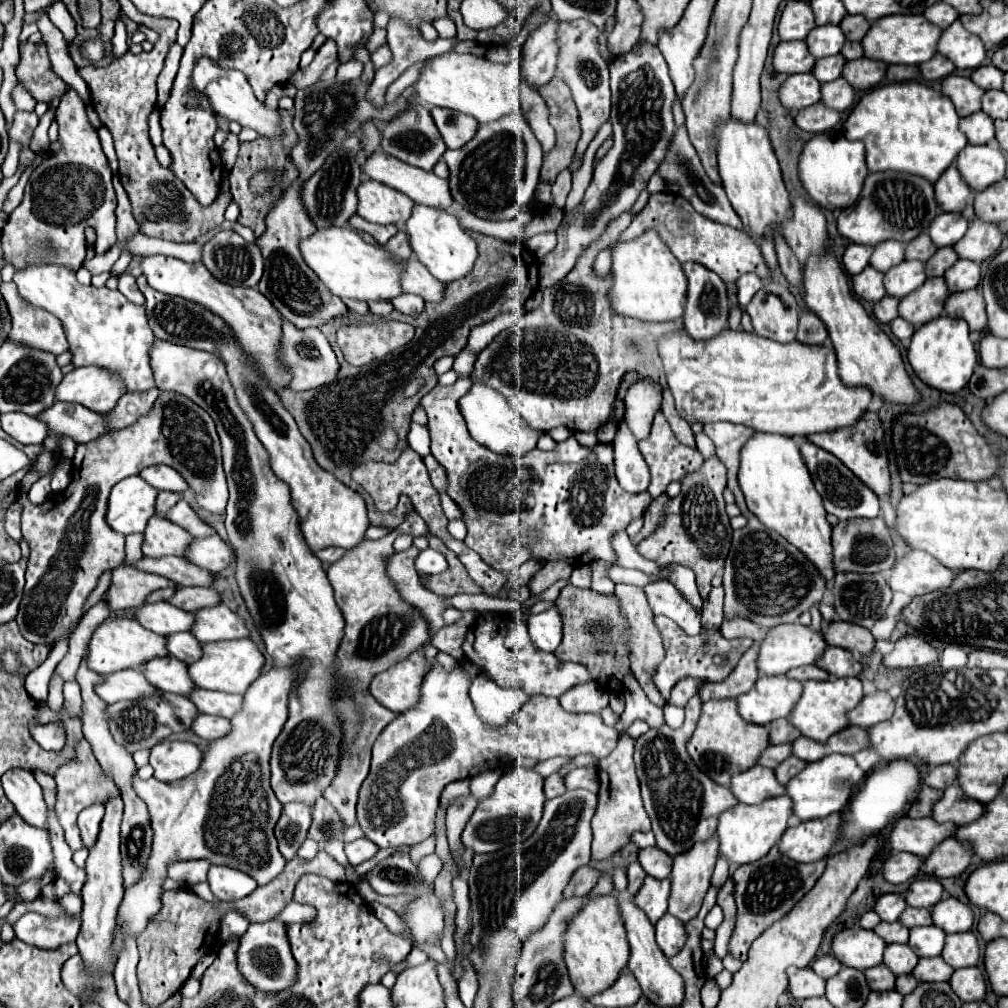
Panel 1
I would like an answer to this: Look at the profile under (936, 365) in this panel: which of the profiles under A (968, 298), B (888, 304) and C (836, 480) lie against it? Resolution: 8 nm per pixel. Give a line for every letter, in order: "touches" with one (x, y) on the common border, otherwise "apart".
A: touches (960, 318)
B: apart
C: apart

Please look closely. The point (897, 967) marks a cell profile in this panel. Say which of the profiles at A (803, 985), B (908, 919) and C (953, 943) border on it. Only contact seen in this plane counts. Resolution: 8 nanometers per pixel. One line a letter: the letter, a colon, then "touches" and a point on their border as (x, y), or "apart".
A: apart
B: apart
C: apart

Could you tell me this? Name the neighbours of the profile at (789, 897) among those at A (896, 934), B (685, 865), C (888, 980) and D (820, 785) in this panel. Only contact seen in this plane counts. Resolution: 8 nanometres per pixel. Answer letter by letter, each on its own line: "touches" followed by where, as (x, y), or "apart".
A: apart
B: apart
C: apart
D: apart

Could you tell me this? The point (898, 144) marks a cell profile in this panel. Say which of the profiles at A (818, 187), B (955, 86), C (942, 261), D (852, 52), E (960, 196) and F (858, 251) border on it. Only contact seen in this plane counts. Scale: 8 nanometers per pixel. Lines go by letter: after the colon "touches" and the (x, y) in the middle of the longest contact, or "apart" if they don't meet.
A: touches (855, 140)
B: touches (951, 101)
C: apart
D: apart
E: touches (944, 171)
F: apart

